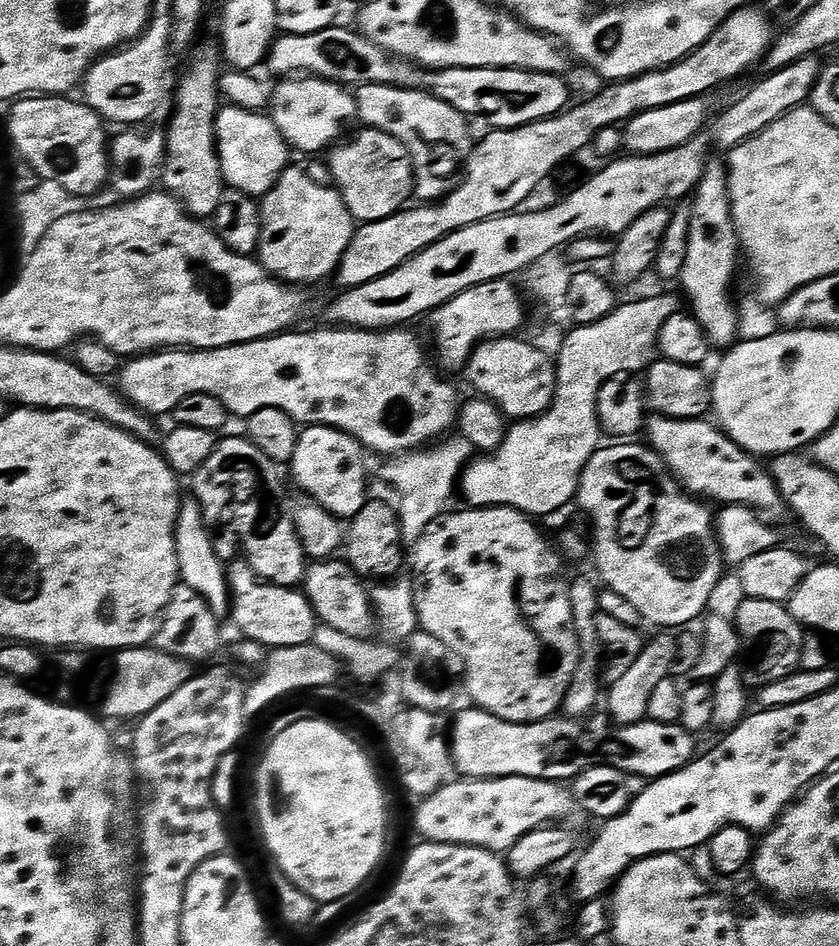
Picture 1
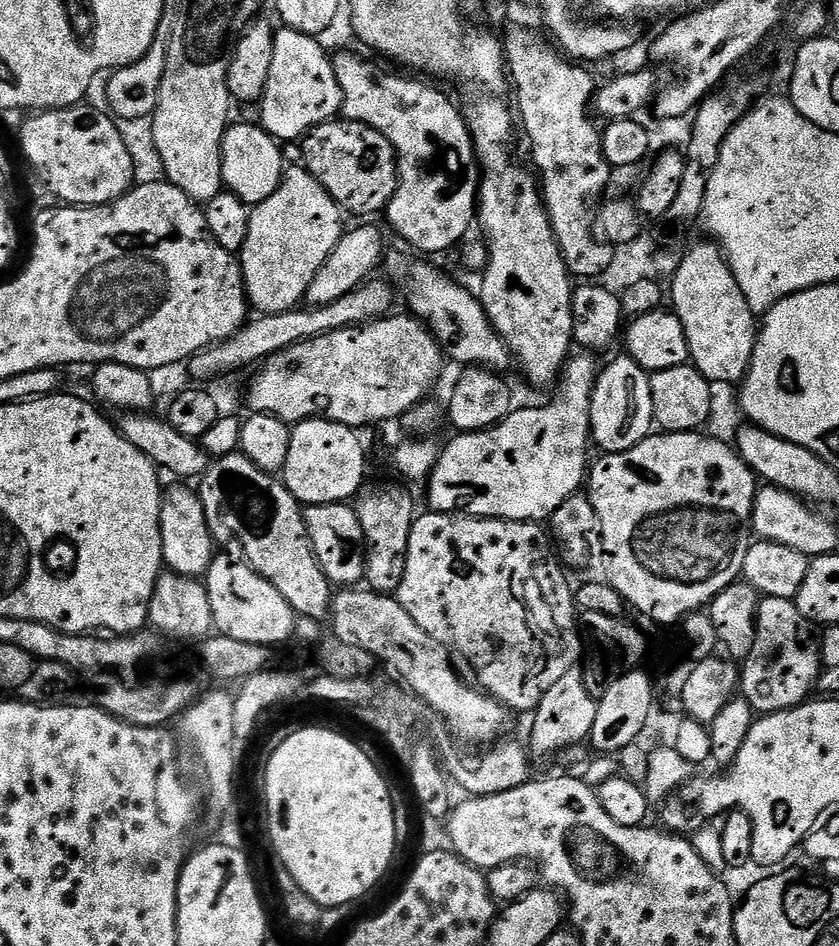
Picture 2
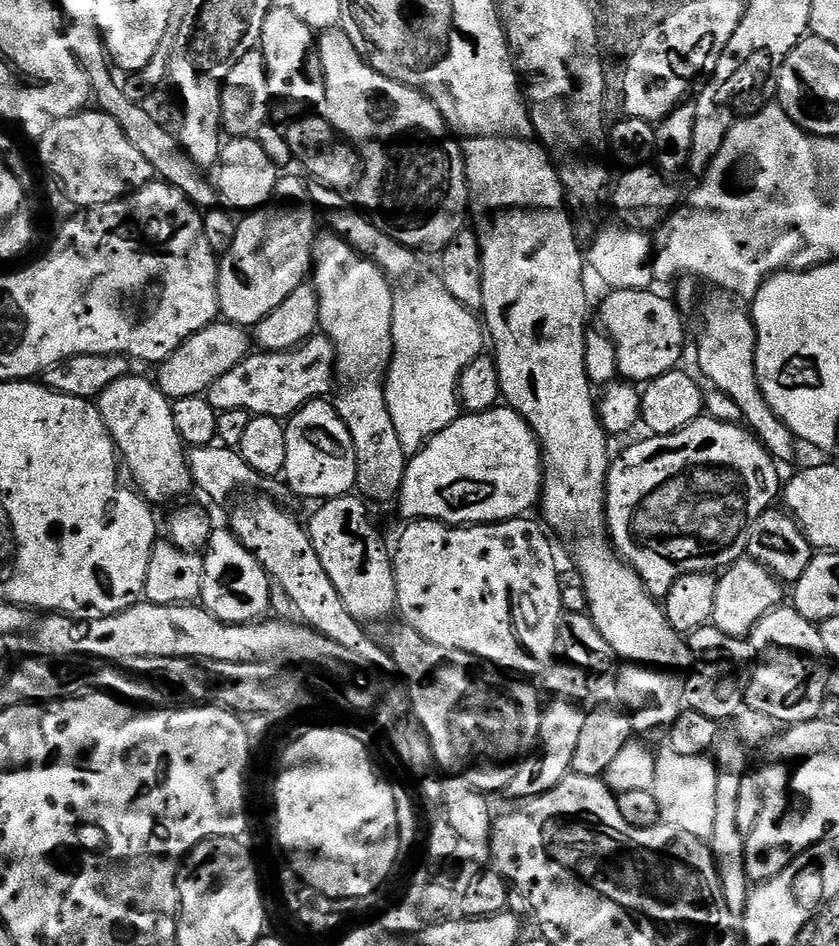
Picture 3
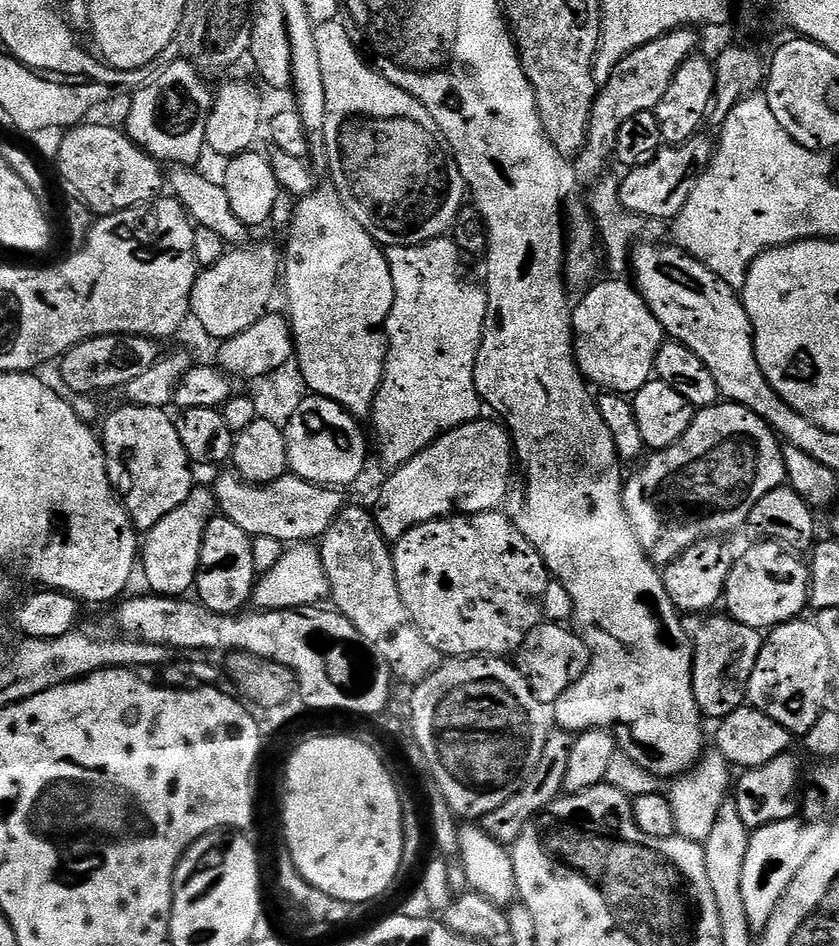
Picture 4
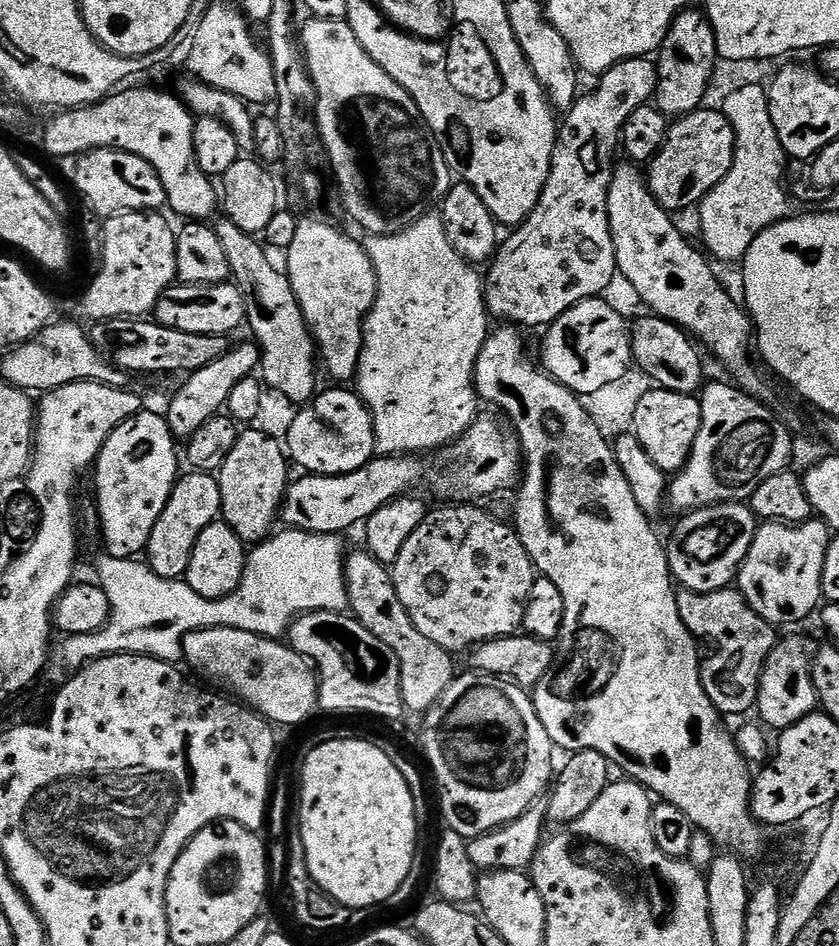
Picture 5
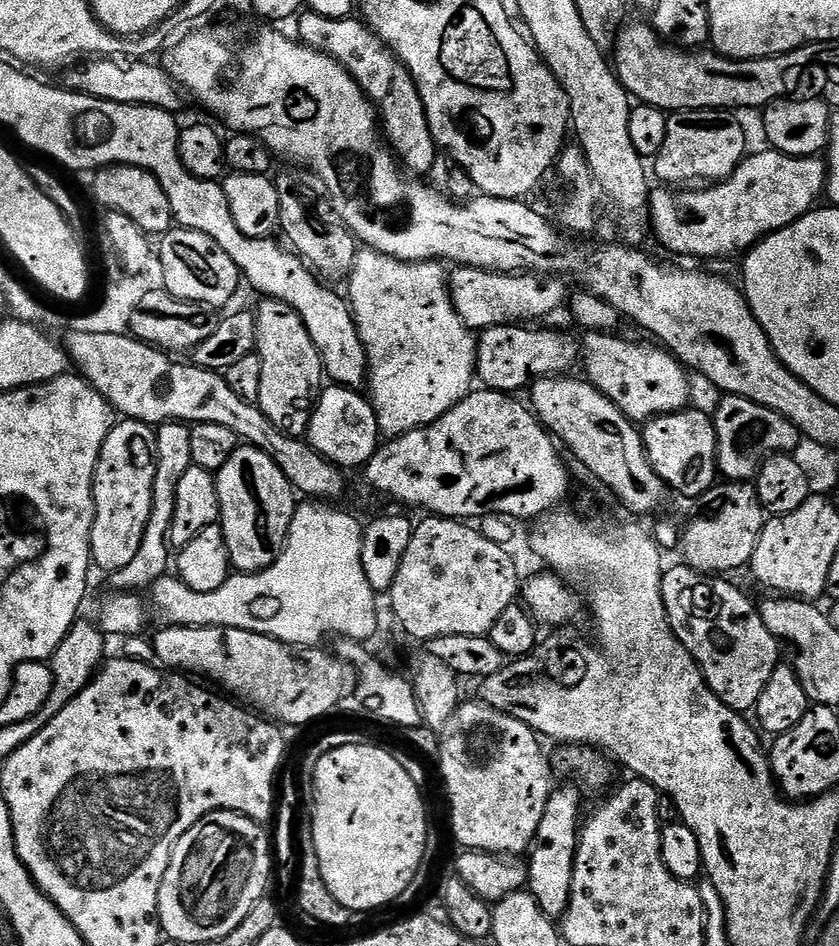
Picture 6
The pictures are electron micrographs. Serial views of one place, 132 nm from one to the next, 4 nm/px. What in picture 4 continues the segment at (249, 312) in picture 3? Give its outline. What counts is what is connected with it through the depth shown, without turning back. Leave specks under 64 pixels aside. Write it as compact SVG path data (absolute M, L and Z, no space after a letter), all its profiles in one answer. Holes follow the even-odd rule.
M249 243L225 251L223 258L197 275L192 291L191 315L216 342L234 338L242 330L250 330L254 322L269 315L272 295L282 280L282 256L272 244Z

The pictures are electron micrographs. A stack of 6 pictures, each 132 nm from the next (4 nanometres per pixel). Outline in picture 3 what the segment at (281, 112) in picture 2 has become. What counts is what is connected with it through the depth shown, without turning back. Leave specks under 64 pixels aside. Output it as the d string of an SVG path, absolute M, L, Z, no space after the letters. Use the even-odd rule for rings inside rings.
M277 6L271 8L266 14L266 22L262 22L262 34L258 50L264 55L264 69L268 71L268 81L270 82L270 94L273 101L284 112L289 112L289 117L296 118L305 110L312 110L315 106L323 105L324 102L324 75L320 69L319 59L314 56L314 33L310 26L306 26L306 22L302 22L302 18L298 18L298 14L294 14L294 10L290 6Z

